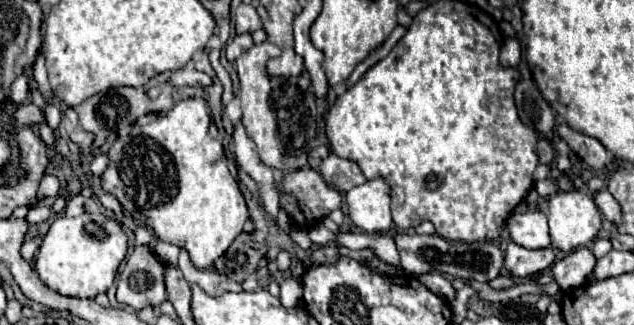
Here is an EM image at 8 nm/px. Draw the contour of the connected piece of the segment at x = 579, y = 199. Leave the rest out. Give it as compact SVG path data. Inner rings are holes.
M581 190L557 192L549 198L551 244L557 250L571 252L595 240L601 230L601 212L593 196Z

